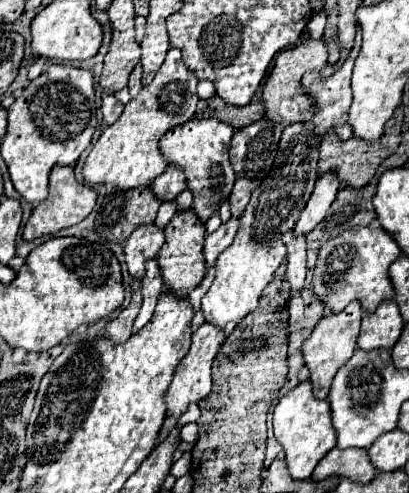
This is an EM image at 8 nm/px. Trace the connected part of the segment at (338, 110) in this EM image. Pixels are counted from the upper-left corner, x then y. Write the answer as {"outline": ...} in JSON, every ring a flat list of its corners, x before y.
{"outline":[[357,27,357,35,355,35,355,45,351,47,347,59,343,61,343,65,331,75,331,77,325,77,323,71,309,71,305,77,303,77,303,85,305,89,309,89,309,95,313,95,313,99,319,103,317,105,317,111,315,111,315,117,313,117,313,123,317,125,315,131,319,135,325,135,327,129,335,127,335,133,347,141,351,135,353,135,353,129,349,125,349,107,351,107,351,71,353,71,353,65,355,65,355,59,361,51,361,29]]}

